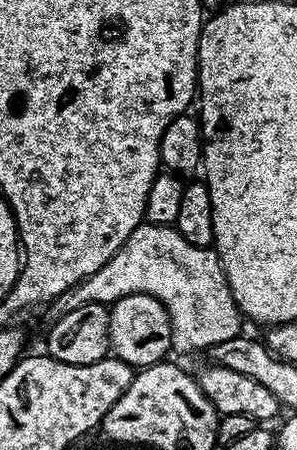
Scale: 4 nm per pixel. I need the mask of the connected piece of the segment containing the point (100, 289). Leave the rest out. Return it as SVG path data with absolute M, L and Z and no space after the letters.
M150 222L139 224L105 266L52 300L49 311L58 318L77 310L77 306L116 304L129 294L149 294L165 306L171 319L171 346L176 353L206 353L217 342L240 335L241 313L214 247L193 246L174 226Z

